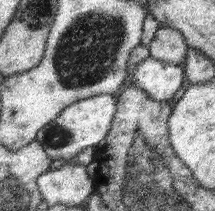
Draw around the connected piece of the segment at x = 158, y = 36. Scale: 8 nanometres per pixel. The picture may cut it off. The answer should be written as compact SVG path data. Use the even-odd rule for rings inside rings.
M170 27L159 28L147 49L153 59L176 65L183 65L190 53L190 47L184 36L180 31Z

